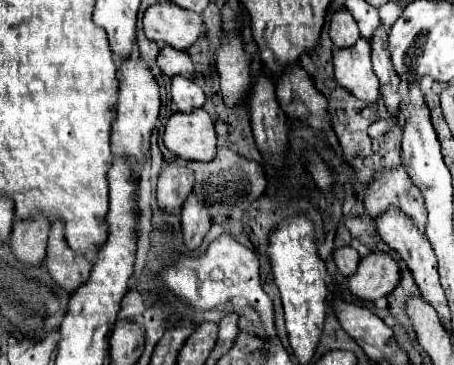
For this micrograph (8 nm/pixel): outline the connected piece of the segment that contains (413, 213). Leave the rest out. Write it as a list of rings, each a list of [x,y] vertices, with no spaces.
[[[403,167],[375,175],[373,183],[365,191],[363,205],[373,219],[377,219],[389,207],[401,209],[413,221],[413,225],[425,233],[427,211],[423,211],[423,197],[411,179],[407,179]]]

